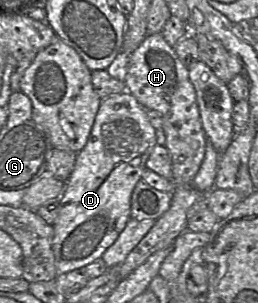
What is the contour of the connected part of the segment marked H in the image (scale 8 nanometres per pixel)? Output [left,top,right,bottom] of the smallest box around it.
[124,34,208,185]

